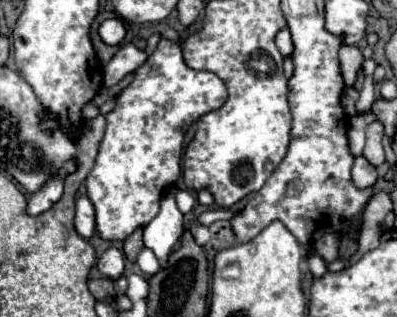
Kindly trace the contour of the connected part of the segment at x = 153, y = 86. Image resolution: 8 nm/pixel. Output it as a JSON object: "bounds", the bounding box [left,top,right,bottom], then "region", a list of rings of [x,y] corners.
{"bounds":[85,38,227,242],"region":[[[165,38],[159,40],[155,52],[147,58],[147,62],[141,68],[135,70],[133,82],[117,98],[115,110],[105,116],[107,120],[105,138],[101,142],[95,166],[85,180],[87,196],[97,212],[97,234],[101,238],[111,242],[125,240],[139,226],[149,224],[149,220],[157,216],[157,208],[161,196],[165,194],[165,188],[169,188],[169,184],[175,184],[181,174],[179,160],[187,128],[195,120],[199,120],[205,112],[221,108],[225,100],[227,100],[227,88],[223,80],[219,80],[213,72],[199,72],[189,68],[177,44]]]}

